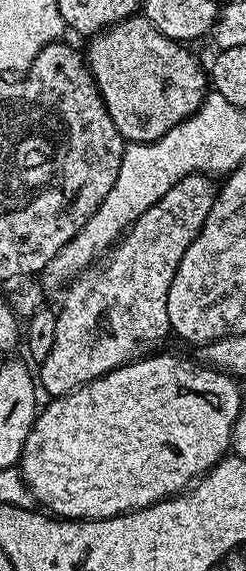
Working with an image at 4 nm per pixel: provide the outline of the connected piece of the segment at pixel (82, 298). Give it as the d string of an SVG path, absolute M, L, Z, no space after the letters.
M194 173L181 179L145 215L135 220L130 229L123 234L121 240L102 258L98 266L99 274L84 271L66 286L63 297L63 310L57 313L57 335L53 342L53 351L38 366L37 381L48 394L48 398L63 397L75 389L87 385L93 379L104 377L109 371L119 369L122 365L136 360L137 354L146 345L168 336L169 323L169 287L173 283L173 275L177 275L177 267L193 239L201 231L205 219L215 202L217 185L208 174Z

